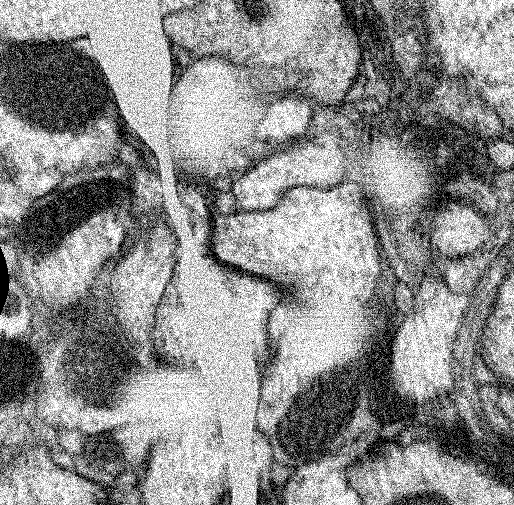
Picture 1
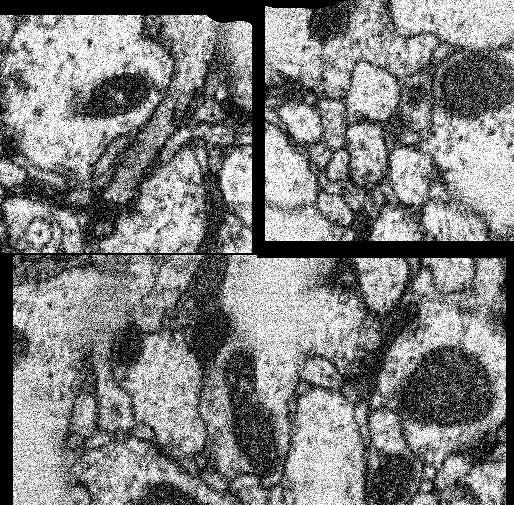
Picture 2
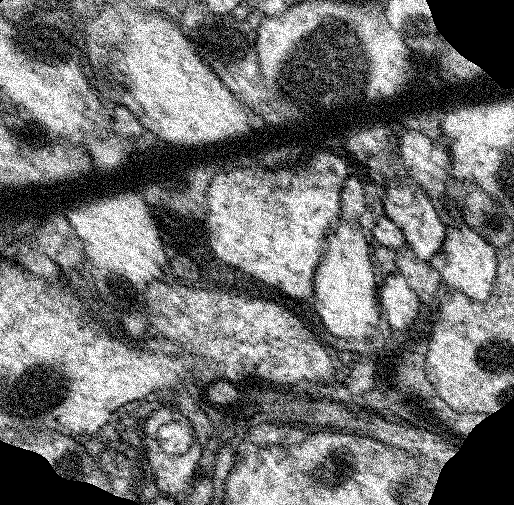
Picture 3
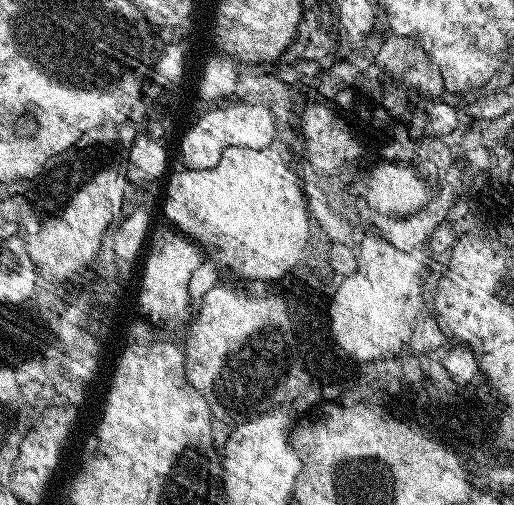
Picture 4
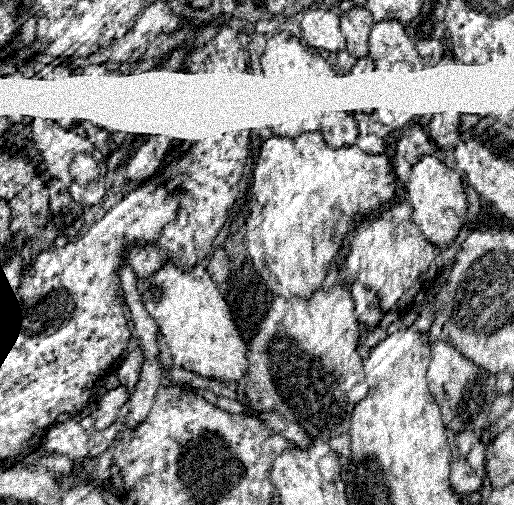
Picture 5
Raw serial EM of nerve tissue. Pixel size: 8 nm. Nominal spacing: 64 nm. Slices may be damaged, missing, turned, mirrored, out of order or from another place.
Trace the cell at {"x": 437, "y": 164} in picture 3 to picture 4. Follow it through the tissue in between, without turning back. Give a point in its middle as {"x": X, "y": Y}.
{"x": 147, "y": 164}

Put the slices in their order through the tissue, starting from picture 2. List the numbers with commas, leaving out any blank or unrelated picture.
2, 3, 5, 1, 4

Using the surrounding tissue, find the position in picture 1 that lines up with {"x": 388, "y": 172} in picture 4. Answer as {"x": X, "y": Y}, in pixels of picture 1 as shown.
{"x": 451, "y": 210}

